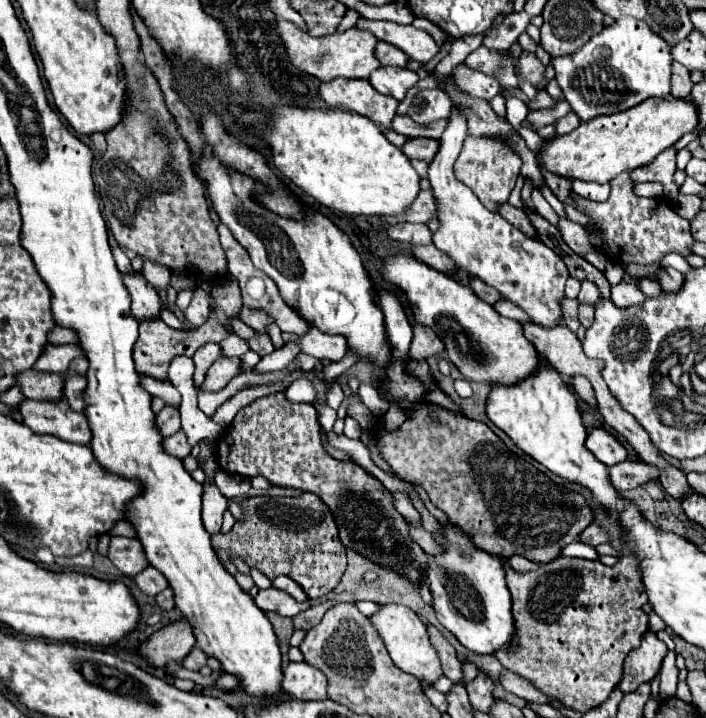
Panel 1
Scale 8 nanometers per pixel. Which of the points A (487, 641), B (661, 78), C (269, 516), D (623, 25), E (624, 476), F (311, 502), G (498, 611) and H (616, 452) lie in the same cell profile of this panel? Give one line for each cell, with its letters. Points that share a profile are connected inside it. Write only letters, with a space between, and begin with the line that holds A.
A G
B D
C F
E
H

